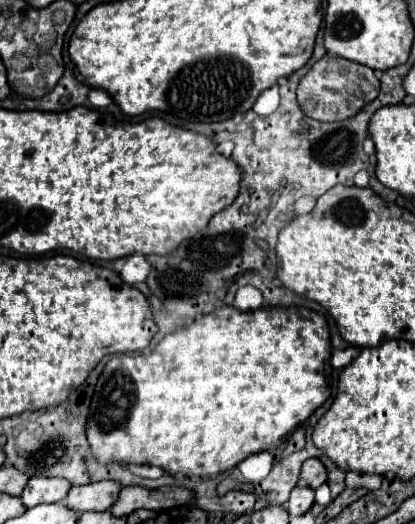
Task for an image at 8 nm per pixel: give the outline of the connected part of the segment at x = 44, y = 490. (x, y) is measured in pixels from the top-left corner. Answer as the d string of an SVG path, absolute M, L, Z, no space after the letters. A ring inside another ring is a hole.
M31 477L27 487L23 489L21 499L23 499L25 507L35 507L41 503L57 503L57 501L65 499L69 489L71 489L69 481L61 479L61 477L53 477L53 479Z

